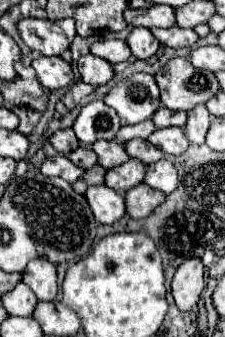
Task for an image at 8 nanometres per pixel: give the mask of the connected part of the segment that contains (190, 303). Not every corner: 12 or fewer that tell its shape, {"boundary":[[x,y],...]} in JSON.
{"boundary":[[201,258],[183,262],[171,294],[181,312],[197,308],[205,288]]}

